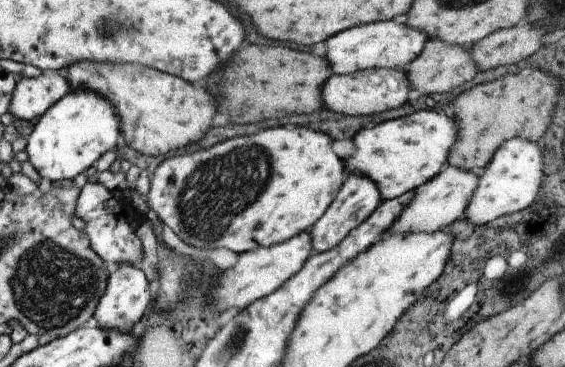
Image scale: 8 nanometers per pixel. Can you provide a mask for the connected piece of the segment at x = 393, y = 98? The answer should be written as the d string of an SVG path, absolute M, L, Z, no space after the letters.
M373 68L356 70L351 74L332 74L325 82L321 91L323 105L334 113L342 116L372 115L386 109L396 109L410 101L413 97L406 74L403 69Z

